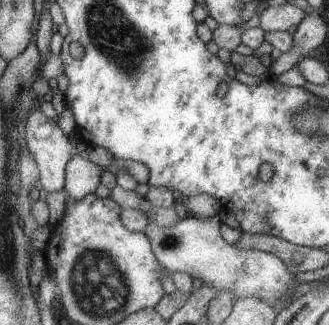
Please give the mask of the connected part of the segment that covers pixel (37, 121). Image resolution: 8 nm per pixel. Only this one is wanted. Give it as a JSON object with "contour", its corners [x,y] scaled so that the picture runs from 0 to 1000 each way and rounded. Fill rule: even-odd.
{"contour":[[[109,335],[76,375],[76,418],[140,591],[176,591],[198,578],[201,508],[240,471],[222,428],[195,418],[164,363],[152,369]]]}

